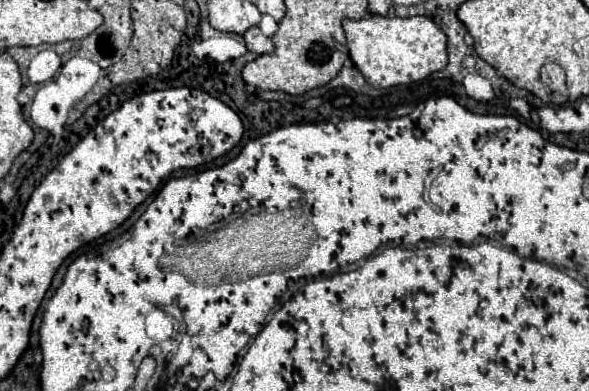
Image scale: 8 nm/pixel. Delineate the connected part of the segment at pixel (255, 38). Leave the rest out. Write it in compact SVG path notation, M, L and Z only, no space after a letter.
M257 26L249 28L249 30L243 34L243 38L245 38L245 46L247 46L251 52L255 52L255 54L273 52L273 42L271 42L271 38L267 38Z

